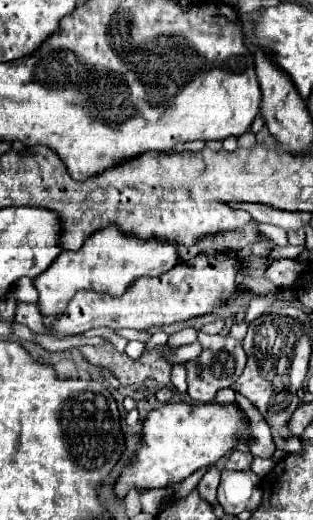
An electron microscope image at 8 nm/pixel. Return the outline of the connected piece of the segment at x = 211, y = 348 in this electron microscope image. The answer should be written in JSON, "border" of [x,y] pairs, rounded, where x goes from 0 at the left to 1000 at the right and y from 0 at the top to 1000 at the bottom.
{"border":[[[636,635],[636,658],[649,662],[649,677],[629,692],[591,696],[597,708],[597,738],[604,750],[597,758],[623,769],[623,773],[681,773],[693,750],[706,746],[738,746],[751,738],[751,731],[770,723],[783,696],[789,696],[789,681],[776,673],[770,654],[751,650],[706,650],[706,646],[661,646]]]}

